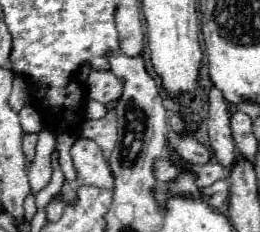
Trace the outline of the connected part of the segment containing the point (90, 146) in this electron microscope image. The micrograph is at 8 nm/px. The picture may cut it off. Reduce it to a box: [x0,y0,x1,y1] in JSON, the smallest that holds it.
[70,139,114,189]

